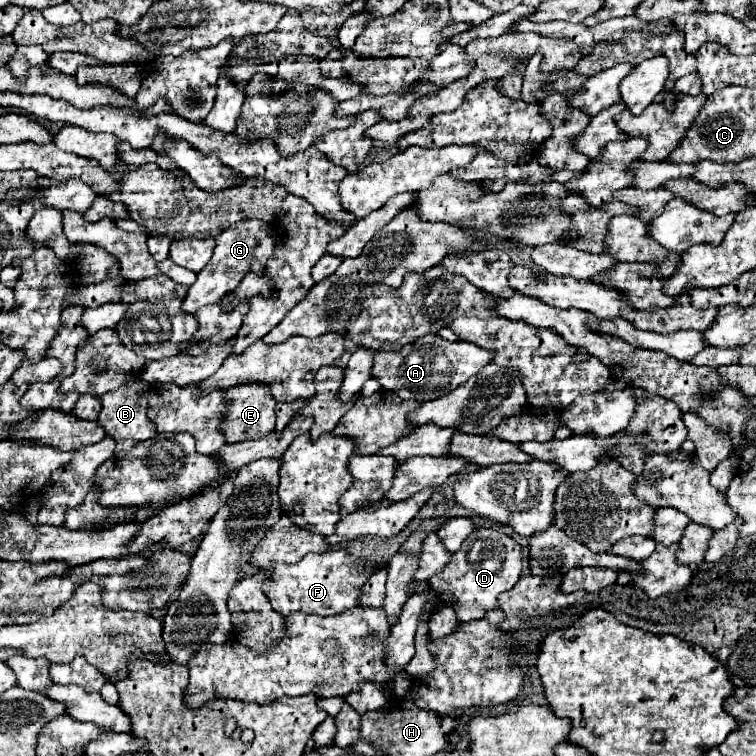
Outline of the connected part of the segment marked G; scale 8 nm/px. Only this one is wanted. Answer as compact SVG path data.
M240 220L226 228L222 234L216 236L216 248L210 262L202 268L196 282L188 288L188 294L184 298L182 310L188 314L194 314L198 308L208 304L218 304L226 294L230 294L240 280L248 274L262 274L266 260L272 256L272 250L276 246L276 234L268 230L268 224L262 220Z

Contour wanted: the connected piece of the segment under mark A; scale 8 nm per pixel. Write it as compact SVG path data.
M424 334L416 342L402 346L398 352L376 352L372 378L388 392L400 398L412 398L416 402L428 402L442 394L452 392L464 384L470 376L478 374L486 364L492 362L492 352L470 342L448 342L438 334Z

